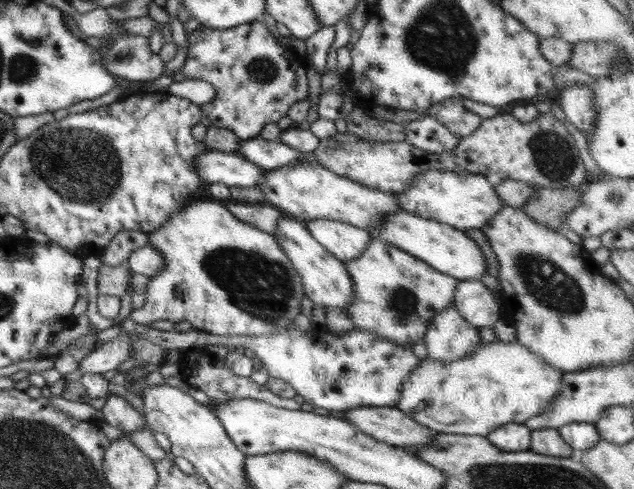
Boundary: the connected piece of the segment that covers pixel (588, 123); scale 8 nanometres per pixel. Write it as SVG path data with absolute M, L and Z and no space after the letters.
M573 84L560 94L560 106L567 122L577 127L584 136L592 133L597 120L597 111L593 102L593 91L585 84Z

